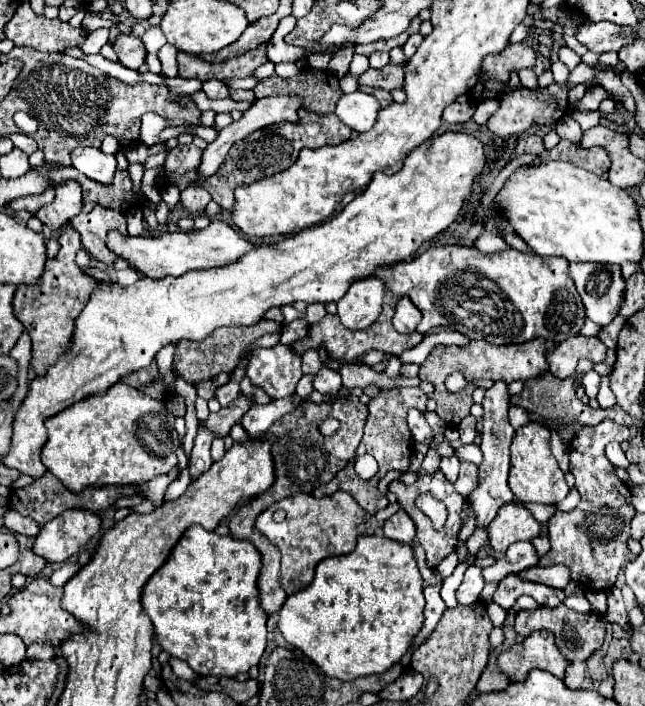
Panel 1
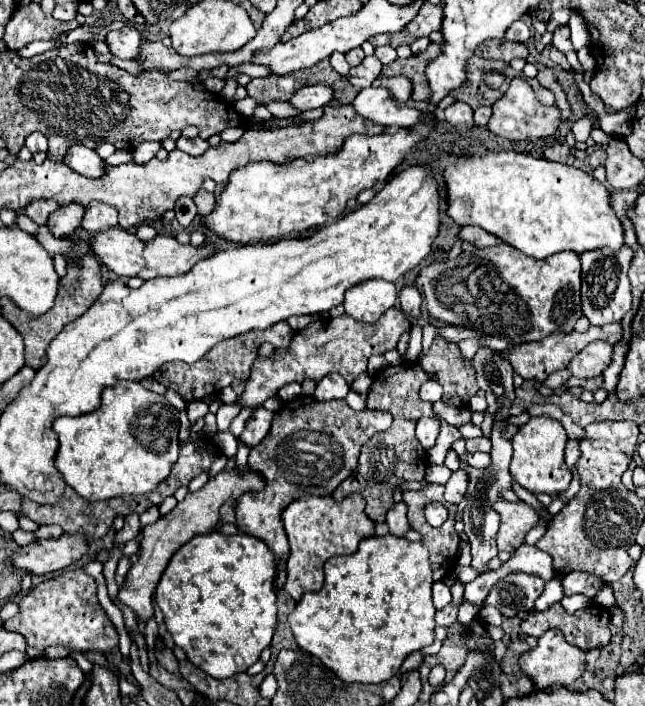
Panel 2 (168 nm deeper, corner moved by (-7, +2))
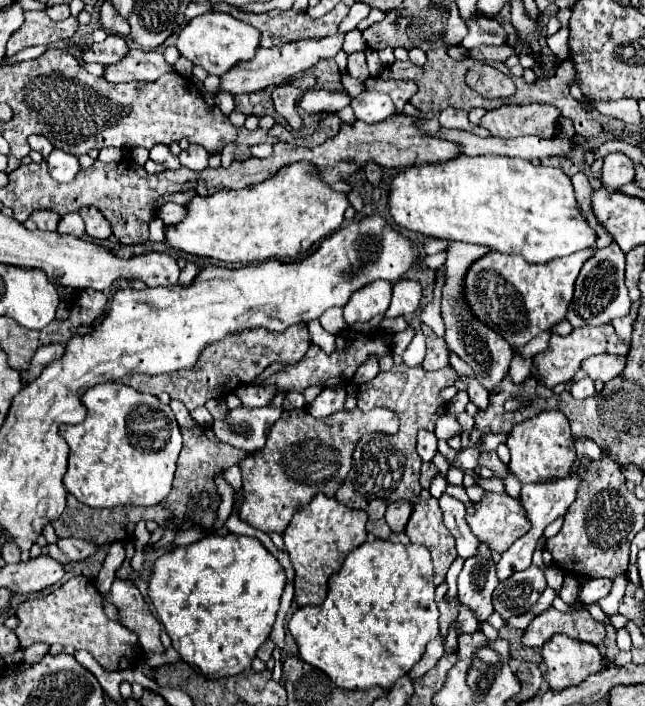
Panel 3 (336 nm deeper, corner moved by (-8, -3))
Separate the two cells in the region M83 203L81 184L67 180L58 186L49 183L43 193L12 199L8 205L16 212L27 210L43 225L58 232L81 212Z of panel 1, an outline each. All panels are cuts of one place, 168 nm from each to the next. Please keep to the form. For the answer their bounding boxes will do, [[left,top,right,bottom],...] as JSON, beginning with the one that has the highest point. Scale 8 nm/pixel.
[[35,180,82,232],[8,183,55,214]]

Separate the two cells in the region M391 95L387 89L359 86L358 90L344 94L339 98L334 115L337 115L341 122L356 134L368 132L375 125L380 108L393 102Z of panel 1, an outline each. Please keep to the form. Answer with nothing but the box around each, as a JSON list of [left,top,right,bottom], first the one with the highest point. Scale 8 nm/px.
[[358,86,393,108],[334,90,379,134]]

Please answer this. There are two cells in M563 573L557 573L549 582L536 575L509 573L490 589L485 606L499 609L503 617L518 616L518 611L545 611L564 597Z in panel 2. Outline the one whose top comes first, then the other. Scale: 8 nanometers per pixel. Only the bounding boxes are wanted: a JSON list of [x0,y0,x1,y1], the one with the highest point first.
[[485,573,544,618],[533,573,564,611]]

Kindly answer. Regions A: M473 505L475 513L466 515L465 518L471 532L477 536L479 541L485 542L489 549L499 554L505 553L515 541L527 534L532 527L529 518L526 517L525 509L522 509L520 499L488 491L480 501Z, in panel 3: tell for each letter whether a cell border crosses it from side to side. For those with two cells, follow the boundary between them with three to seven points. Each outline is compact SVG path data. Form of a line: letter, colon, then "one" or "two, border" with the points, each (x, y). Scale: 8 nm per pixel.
A: one

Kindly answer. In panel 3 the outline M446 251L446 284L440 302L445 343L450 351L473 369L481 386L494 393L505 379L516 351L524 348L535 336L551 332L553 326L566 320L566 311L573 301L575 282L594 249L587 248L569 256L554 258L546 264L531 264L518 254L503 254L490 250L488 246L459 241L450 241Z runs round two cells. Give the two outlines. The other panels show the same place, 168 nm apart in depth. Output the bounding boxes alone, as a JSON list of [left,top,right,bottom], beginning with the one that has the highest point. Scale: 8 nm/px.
[[440,241,516,393],[464,248,594,352]]

